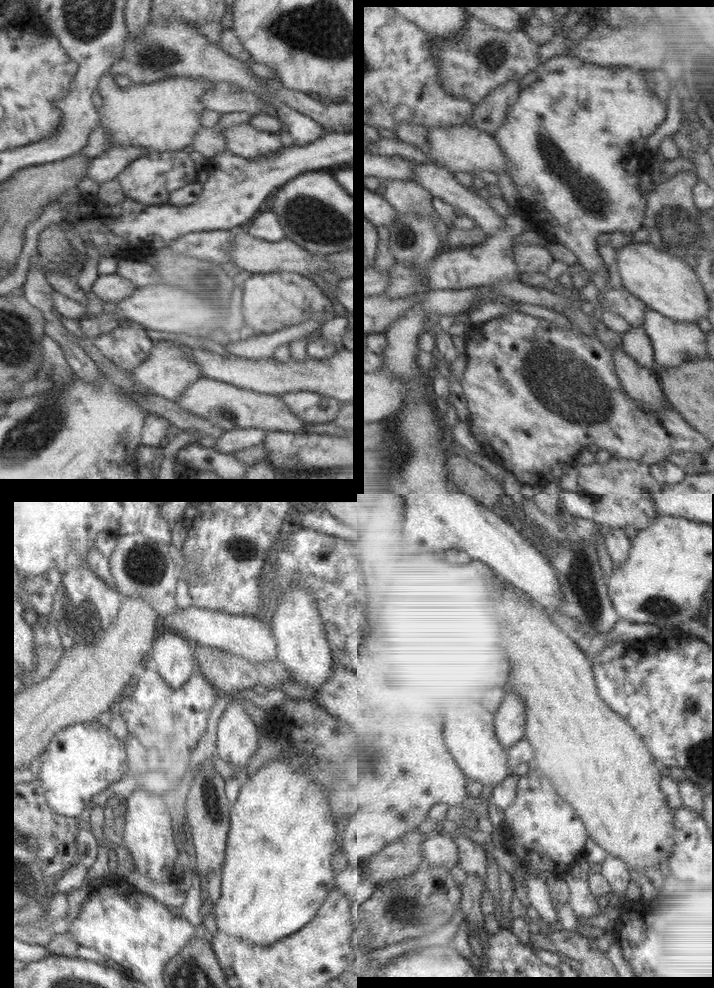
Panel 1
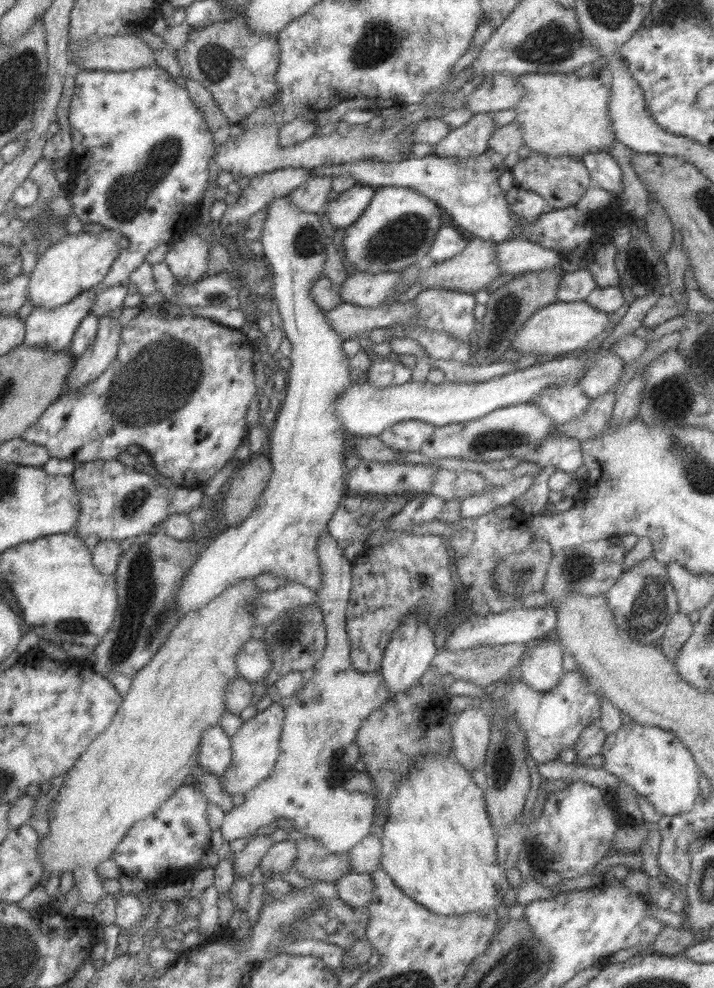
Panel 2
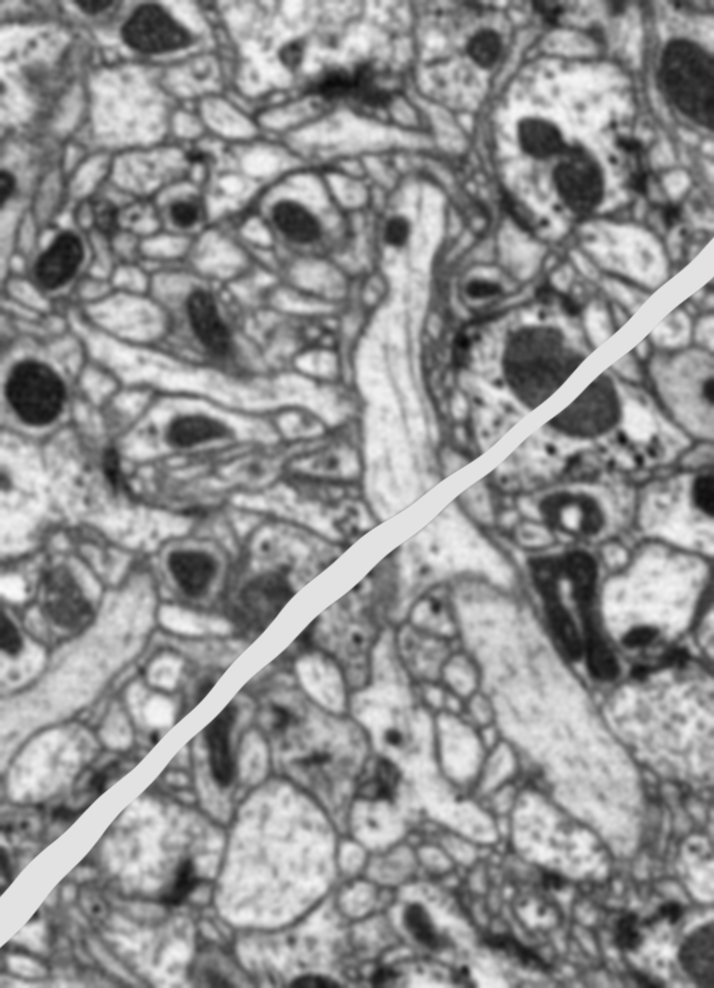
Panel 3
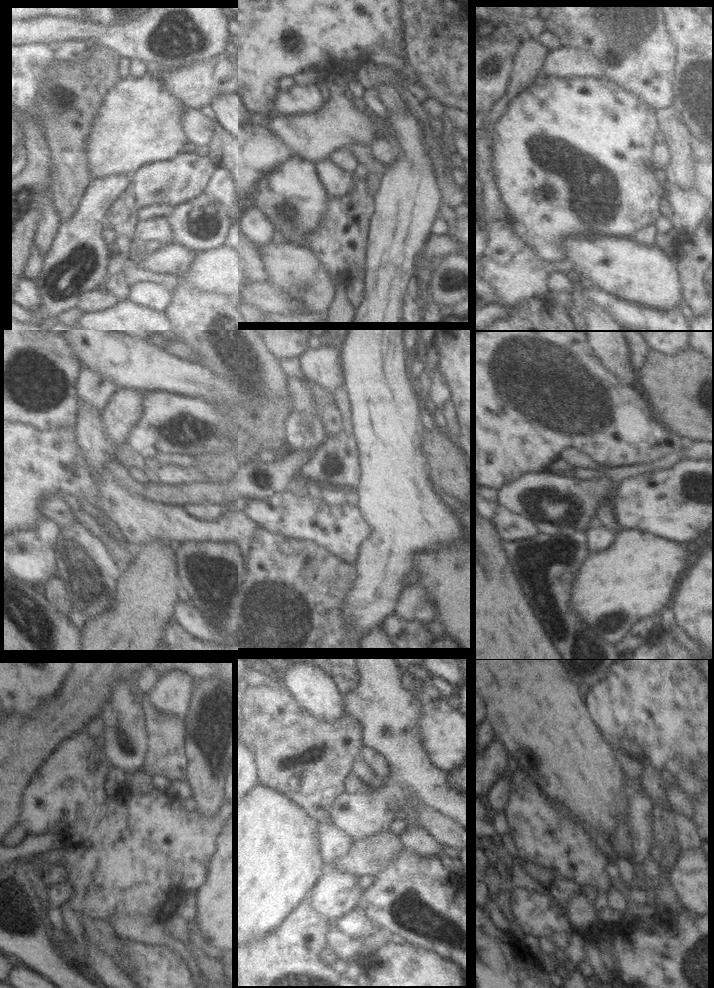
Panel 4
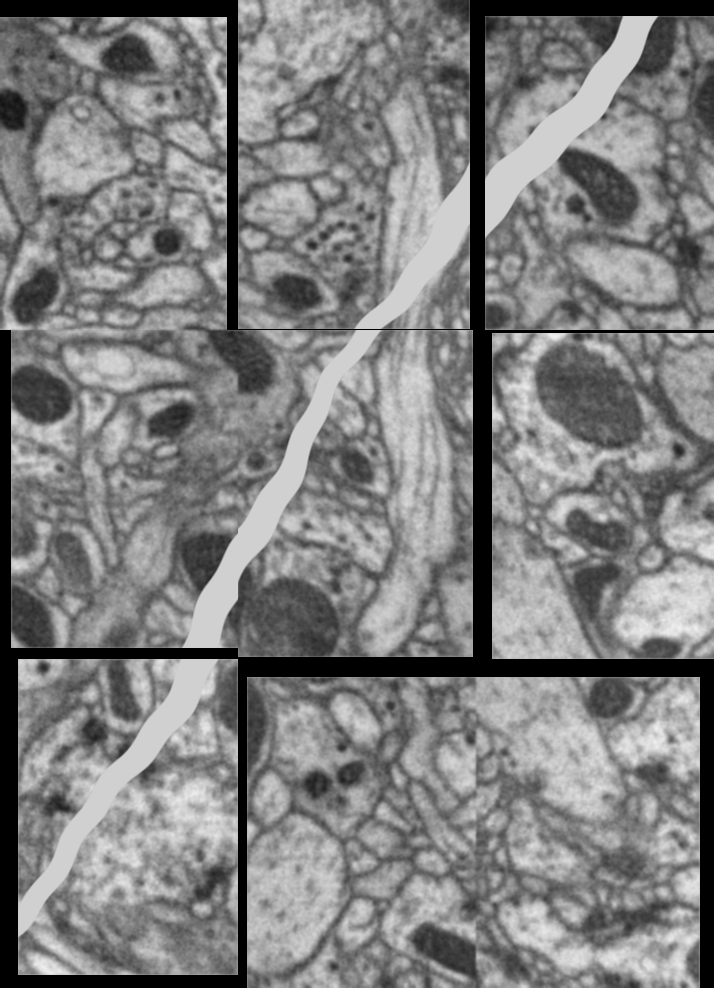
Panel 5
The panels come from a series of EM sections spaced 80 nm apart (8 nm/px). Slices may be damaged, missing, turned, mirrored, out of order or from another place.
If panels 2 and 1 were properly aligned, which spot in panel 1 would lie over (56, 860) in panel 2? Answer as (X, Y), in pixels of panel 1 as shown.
(648, 841)

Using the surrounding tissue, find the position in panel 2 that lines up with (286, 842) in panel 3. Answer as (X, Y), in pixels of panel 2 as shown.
(435, 834)

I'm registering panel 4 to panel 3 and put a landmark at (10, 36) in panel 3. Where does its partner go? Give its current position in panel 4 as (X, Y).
(40, 54)

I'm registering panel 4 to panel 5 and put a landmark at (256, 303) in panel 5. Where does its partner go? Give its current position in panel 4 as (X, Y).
(259, 301)

